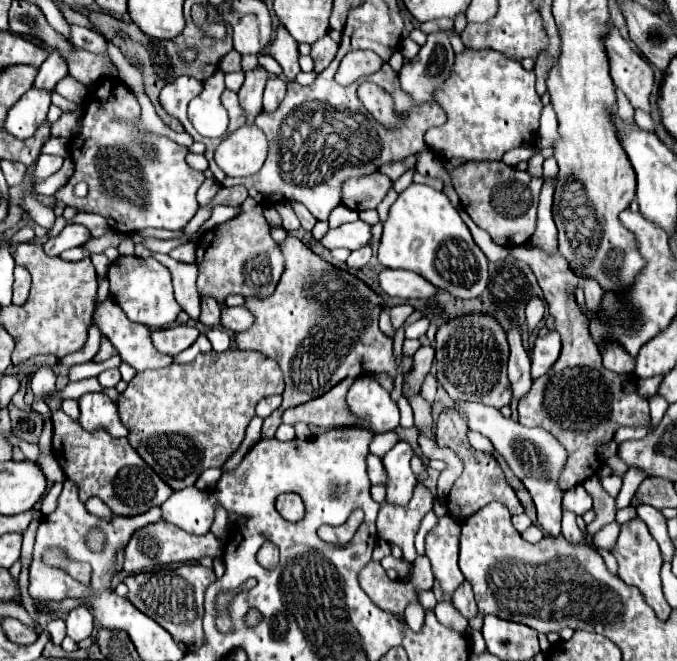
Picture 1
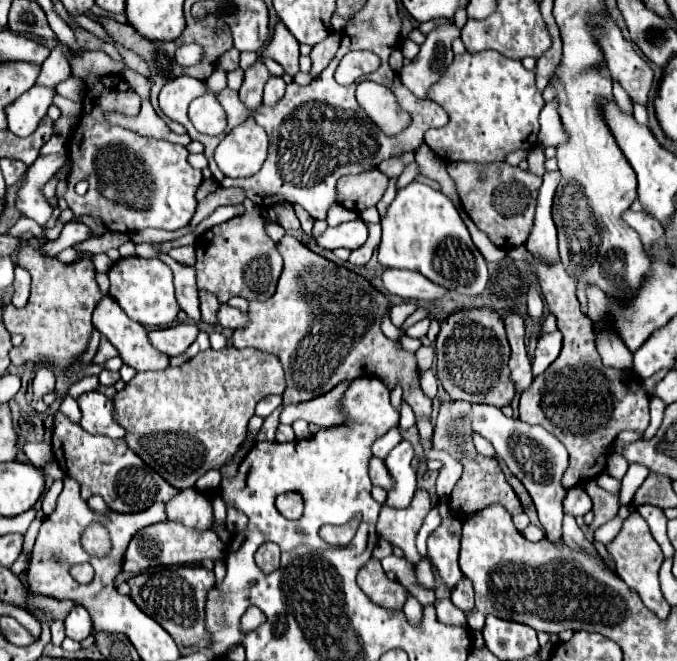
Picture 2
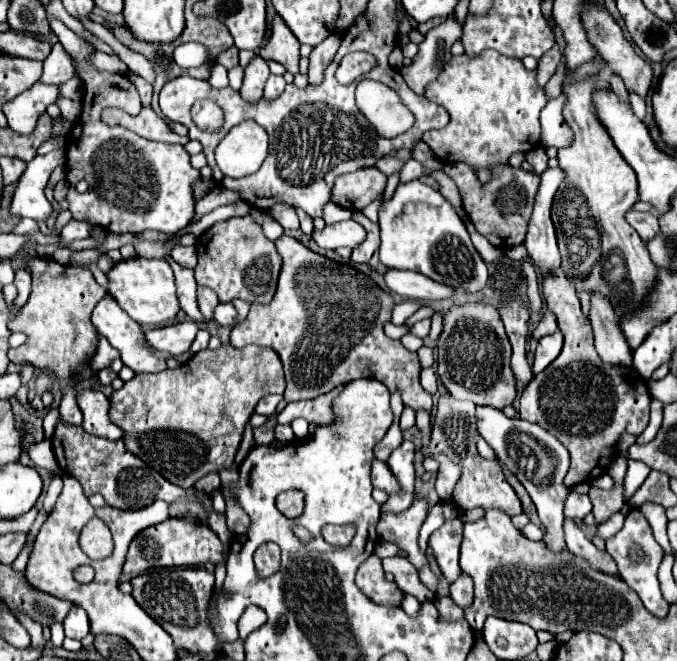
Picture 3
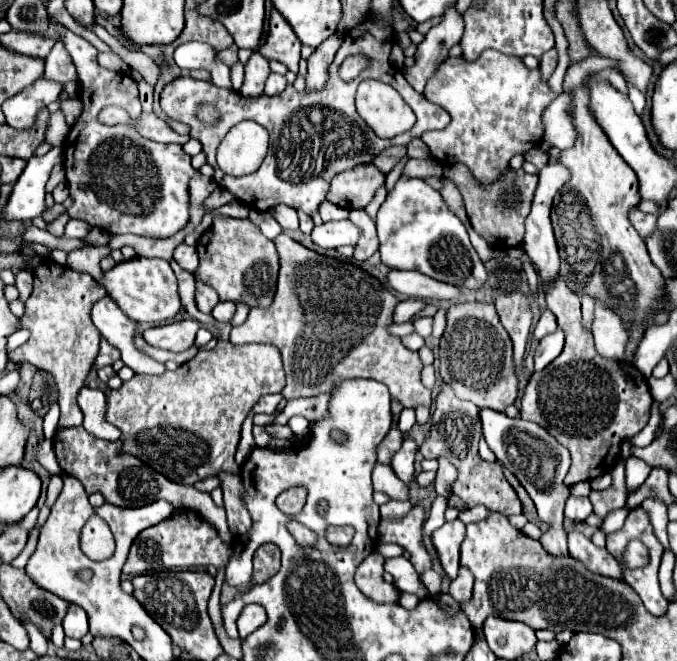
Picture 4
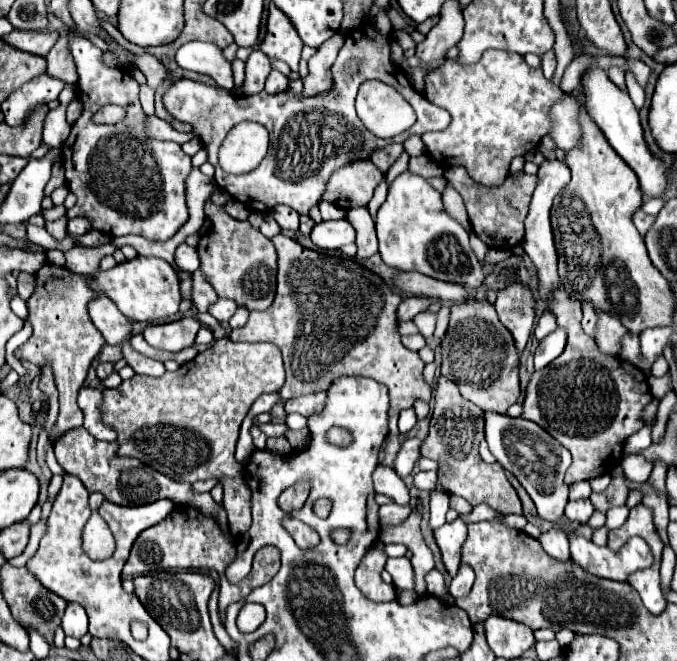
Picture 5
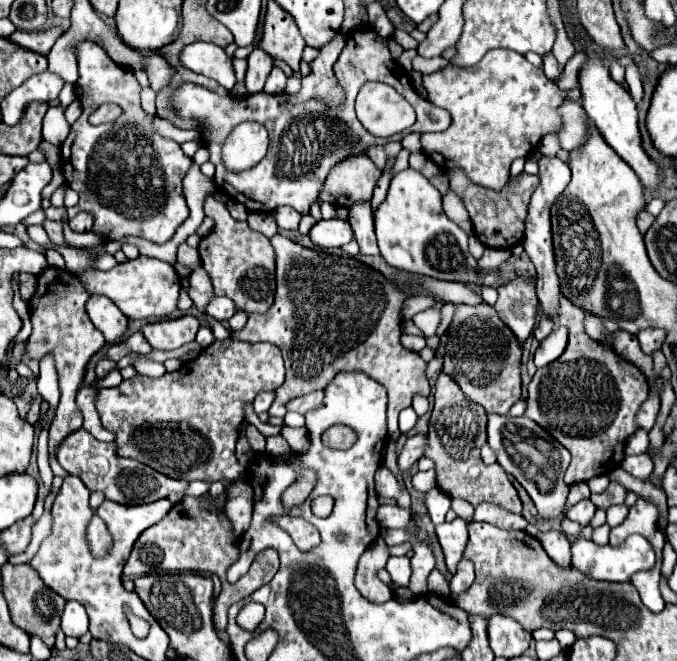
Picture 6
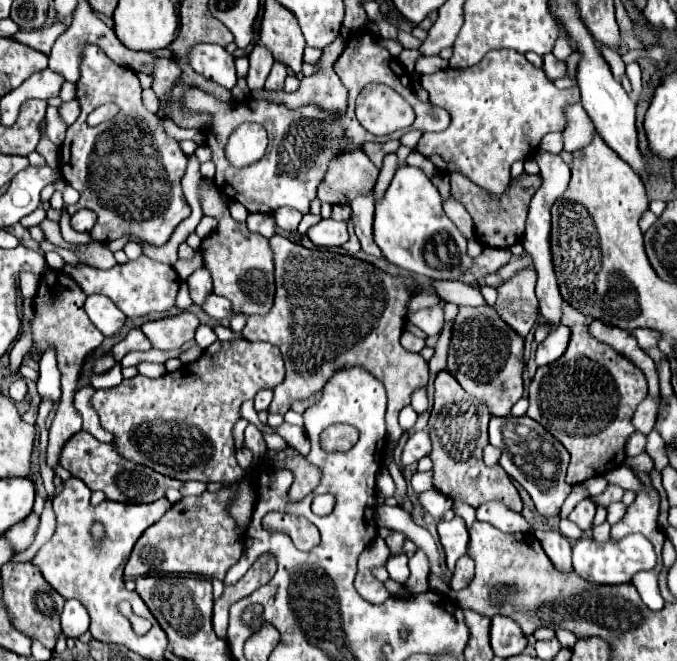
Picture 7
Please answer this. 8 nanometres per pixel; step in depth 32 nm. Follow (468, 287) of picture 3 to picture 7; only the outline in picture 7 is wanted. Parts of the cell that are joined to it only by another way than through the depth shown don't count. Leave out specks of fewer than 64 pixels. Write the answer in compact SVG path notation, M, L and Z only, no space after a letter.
M402 166L394 174L390 186L386 188L384 196L376 202L374 214L374 242L384 252L386 260L408 270L416 276L426 276L432 280L456 280L470 264L472 258L466 254L466 242L456 224L444 214L442 198L430 178L416 166Z

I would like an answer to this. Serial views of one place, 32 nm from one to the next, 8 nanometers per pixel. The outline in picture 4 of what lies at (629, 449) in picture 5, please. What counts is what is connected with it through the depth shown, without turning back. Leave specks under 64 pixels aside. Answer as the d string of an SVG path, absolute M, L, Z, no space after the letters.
M654 402L654 408L652 408L652 414L650 414L650 420L646 424L646 428L642 428L634 438L630 438L630 446L644 448L648 446L652 440L654 440L654 430L658 428L658 422L660 422L660 412L658 412L658 402Z

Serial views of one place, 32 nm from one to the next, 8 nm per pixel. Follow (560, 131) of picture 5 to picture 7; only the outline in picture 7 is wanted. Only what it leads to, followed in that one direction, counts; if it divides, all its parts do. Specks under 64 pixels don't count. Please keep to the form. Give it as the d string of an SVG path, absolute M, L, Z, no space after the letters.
M572 104L566 108L568 126L564 130L564 150L574 152L592 142L596 130L588 114L582 110L582 104Z

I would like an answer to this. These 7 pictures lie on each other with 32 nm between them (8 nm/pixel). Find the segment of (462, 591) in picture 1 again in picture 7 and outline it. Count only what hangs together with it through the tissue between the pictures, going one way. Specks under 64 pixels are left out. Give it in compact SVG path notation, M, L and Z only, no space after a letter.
M464 554L464 556L460 556L460 560L456 562L450 588L452 588L452 590L462 590L462 588L466 588L466 586L472 582L472 576L474 576L474 560L472 560L468 554Z

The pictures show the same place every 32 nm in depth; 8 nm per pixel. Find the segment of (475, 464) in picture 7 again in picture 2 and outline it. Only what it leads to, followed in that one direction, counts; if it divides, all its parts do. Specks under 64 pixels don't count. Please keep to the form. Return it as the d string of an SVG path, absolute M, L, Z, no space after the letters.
M450 400L450 402L442 402L440 404L440 412L434 424L434 436L432 436L432 448L434 450L446 450L450 456L454 456L462 466L462 478L458 480L452 496L450 496L450 506L456 510L462 510L462 514L470 514L476 510L482 510L490 504L500 504L504 506L512 516L522 512L522 504L518 500L518 496L514 494L512 486L506 482L502 468L498 466L496 458L484 458L476 452L474 442L472 442L472 404L470 402L458 402L458 400Z

